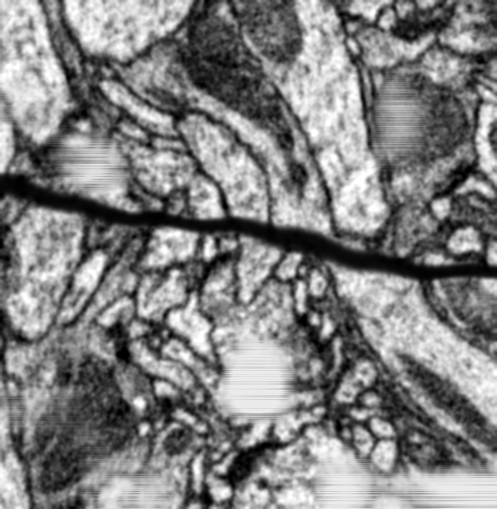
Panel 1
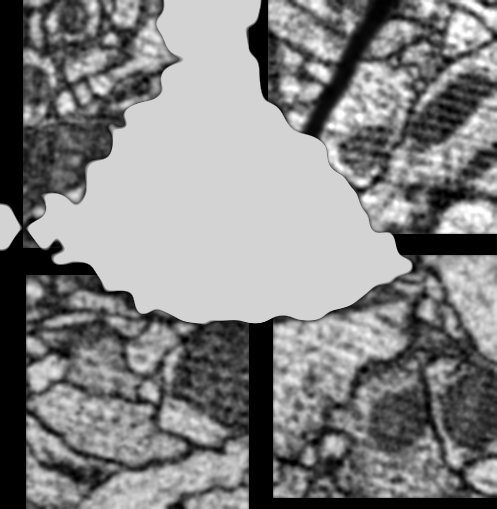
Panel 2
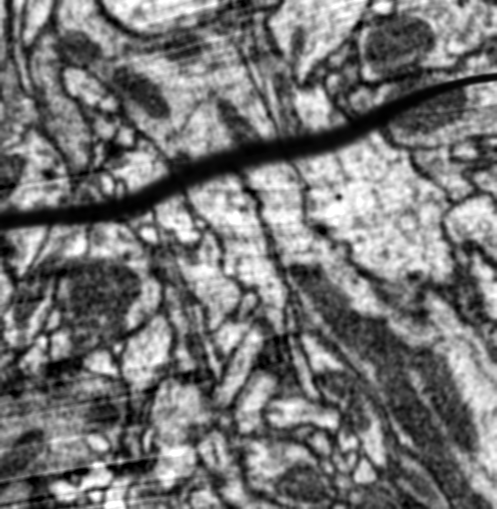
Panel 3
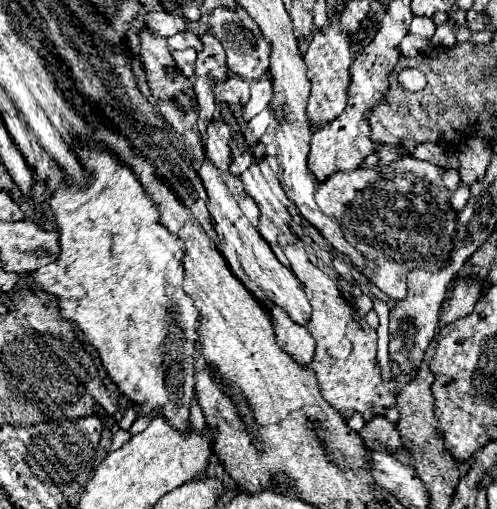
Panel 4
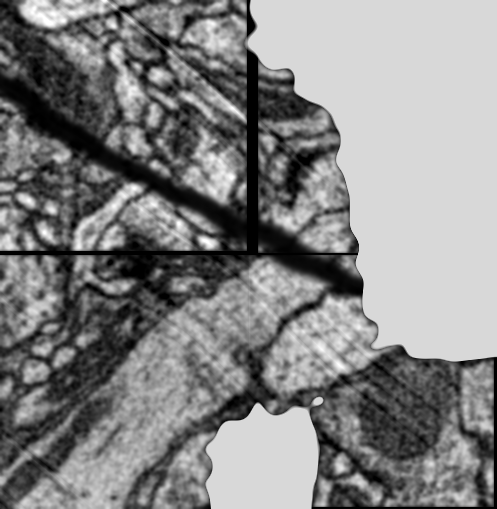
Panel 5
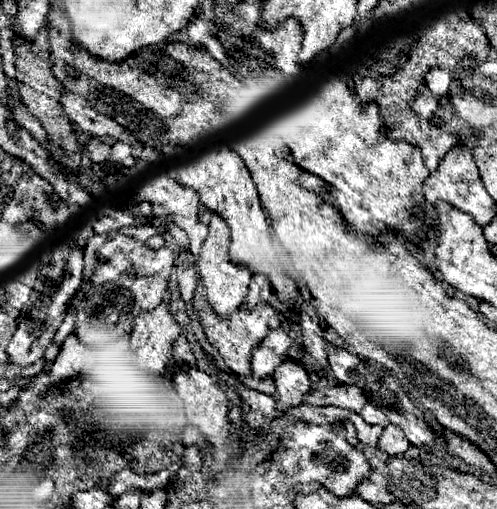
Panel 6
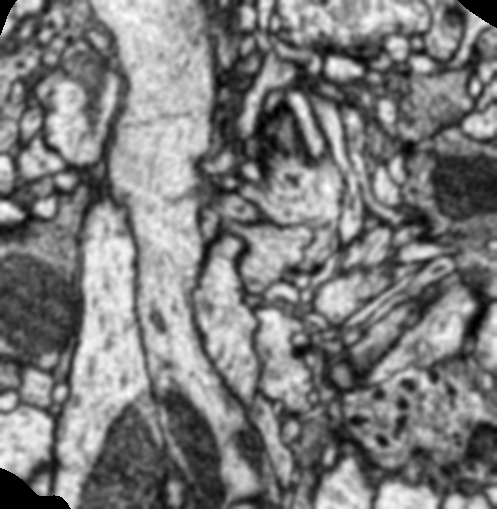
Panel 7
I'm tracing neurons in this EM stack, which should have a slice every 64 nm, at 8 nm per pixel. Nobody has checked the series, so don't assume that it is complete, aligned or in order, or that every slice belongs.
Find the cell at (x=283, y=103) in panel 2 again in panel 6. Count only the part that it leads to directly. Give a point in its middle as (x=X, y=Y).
(x=129, y=280)

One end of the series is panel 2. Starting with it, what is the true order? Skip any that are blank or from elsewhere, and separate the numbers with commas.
2, 4, 3, 6, 5, 7, 1

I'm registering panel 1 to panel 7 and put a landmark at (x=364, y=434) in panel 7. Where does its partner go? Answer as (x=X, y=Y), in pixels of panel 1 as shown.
(x=46, y=164)

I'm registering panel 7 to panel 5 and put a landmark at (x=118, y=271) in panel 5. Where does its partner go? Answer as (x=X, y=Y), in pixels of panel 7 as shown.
(x=287, y=119)

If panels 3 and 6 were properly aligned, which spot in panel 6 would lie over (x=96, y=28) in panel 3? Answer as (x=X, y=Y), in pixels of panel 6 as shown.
(x=77, y=49)

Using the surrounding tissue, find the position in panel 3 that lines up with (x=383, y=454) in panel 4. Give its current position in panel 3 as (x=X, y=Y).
(x=95, y=106)

